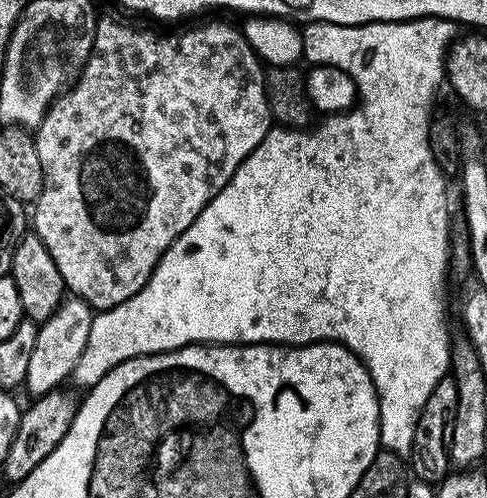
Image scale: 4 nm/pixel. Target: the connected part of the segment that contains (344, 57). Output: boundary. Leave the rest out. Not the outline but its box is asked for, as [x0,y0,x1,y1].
[73,16,457,458]

